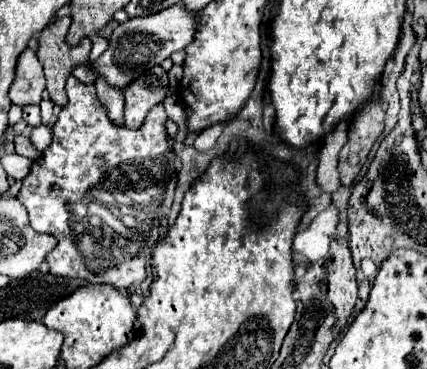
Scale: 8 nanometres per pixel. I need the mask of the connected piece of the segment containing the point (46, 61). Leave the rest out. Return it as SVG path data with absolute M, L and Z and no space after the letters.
M58 16L50 22L40 34L38 60L44 66L46 74L46 90L50 92L52 102L64 106L68 104L68 96L64 90L66 78L72 74L72 68L88 62L88 54L92 48L90 38L84 38L78 46L66 44L66 32L70 28L70 16Z

